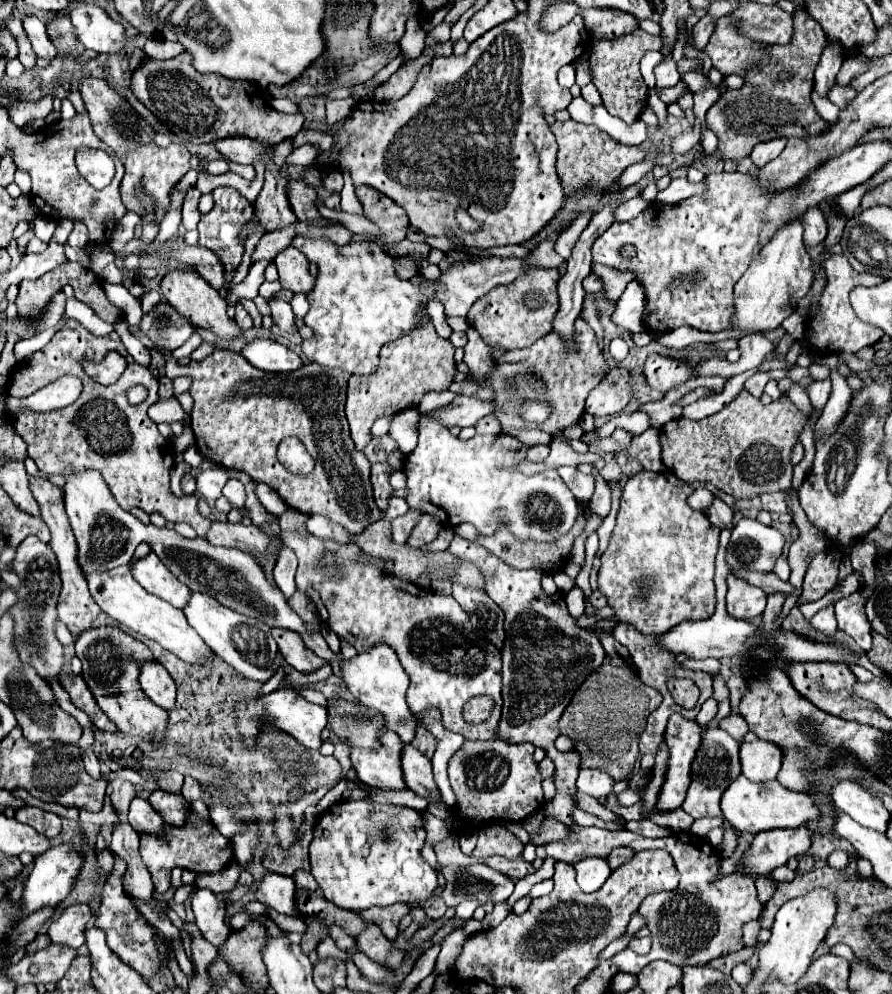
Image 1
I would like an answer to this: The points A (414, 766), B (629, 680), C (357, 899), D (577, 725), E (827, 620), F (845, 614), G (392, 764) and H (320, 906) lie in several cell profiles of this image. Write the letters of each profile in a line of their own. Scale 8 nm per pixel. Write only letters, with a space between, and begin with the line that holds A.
A
B D
C
E
F
G
H

